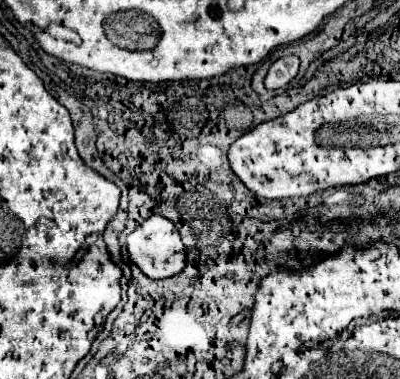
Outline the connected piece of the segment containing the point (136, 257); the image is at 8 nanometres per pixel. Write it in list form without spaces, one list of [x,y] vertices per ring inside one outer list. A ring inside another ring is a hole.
[[[159,214],[147,218],[137,230],[133,230],[127,236],[127,256],[131,264],[139,266],[139,270],[153,280],[175,276],[185,268],[185,248],[183,248],[181,236],[175,224]]]

